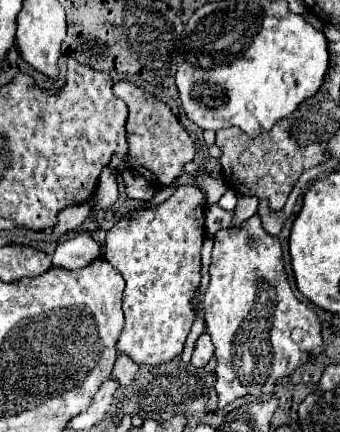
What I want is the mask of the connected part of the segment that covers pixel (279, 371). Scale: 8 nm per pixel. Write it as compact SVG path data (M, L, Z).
M250 218L242 228L220 230L214 236L212 264L210 264L210 284L204 294L204 318L206 330L212 336L216 348L218 368L216 368L216 392L218 408L228 406L240 396L270 396L274 386L284 376L294 374L296 368L312 360L322 352L322 324L318 314L302 304L288 282L284 270L280 240L268 236L262 228L260 218Z

